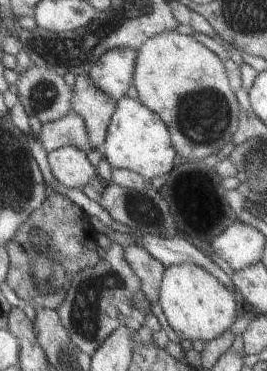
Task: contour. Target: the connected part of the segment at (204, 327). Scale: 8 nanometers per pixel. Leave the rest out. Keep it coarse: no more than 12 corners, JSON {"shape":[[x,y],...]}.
{"shape":[[165,266],[157,293],[181,339],[236,319],[234,293],[203,267]]}

